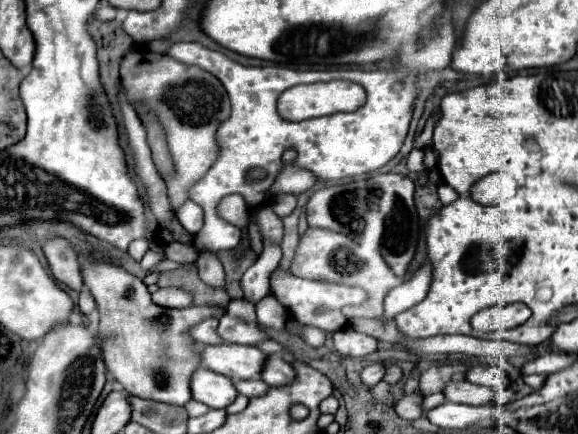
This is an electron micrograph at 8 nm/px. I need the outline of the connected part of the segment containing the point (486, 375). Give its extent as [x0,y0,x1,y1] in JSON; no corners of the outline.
[466,366,510,392]

